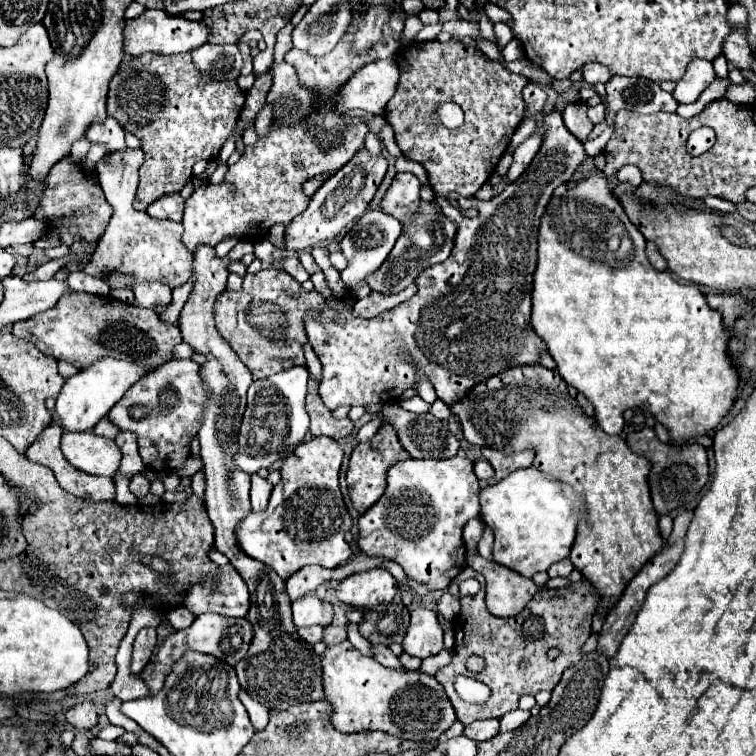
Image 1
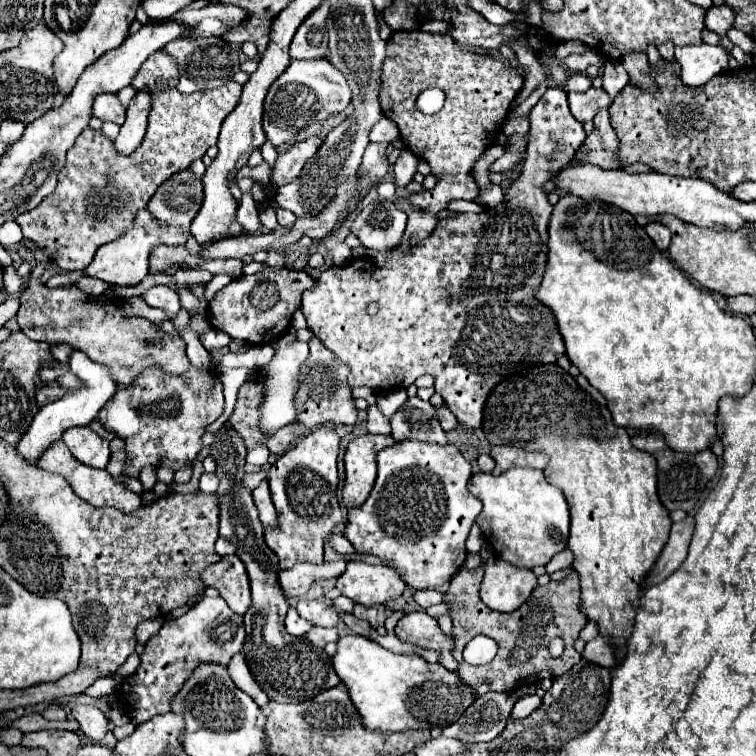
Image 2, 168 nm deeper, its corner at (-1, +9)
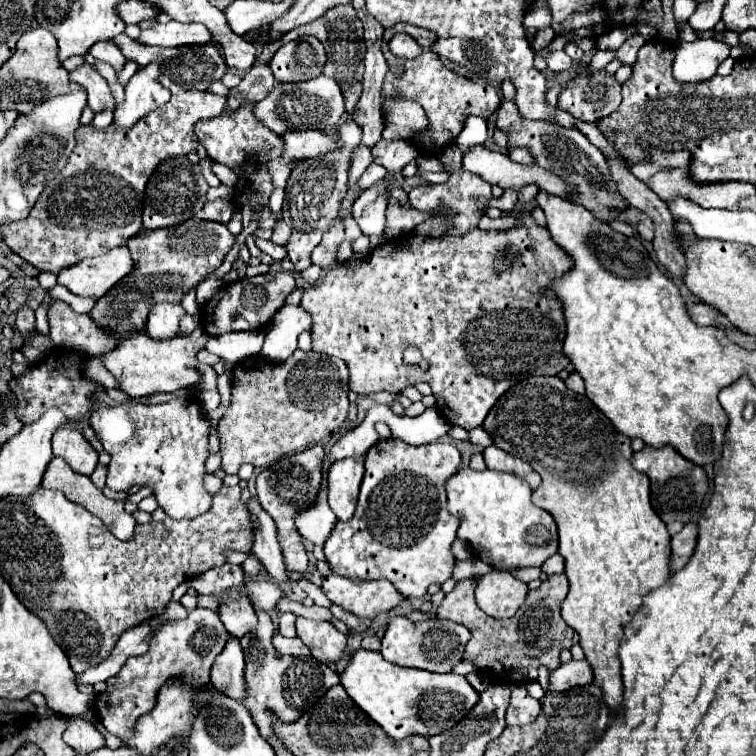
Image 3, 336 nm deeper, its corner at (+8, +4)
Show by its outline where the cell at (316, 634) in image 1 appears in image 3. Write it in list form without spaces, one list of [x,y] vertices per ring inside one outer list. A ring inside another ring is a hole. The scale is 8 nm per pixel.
[[[291,612],[281,614],[281,618],[279,618],[279,634],[291,636],[291,638],[297,636],[297,634],[295,634],[295,620],[297,620],[297,616],[291,614]]]

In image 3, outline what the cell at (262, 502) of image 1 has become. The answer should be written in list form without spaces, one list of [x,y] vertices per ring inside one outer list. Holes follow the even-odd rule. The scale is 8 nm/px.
[[[255,496],[249,502],[249,510],[259,518],[261,528],[255,530],[255,544],[253,544],[253,554],[255,558],[259,558],[261,566],[265,568],[265,572],[279,584],[287,582],[287,570],[283,564],[283,554],[277,542],[277,528],[275,522],[271,520],[269,514],[265,514],[265,510],[259,506],[259,502],[255,500]]]

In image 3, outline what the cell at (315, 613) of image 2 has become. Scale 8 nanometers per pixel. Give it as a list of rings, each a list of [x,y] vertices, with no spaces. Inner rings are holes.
[[[297,618],[297,636],[311,650],[311,656],[323,664],[339,662],[347,650],[347,636],[331,622]]]

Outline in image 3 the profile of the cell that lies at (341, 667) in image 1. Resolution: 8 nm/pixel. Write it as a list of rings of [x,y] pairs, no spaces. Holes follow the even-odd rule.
[[[357,650],[341,674],[341,684],[355,704],[371,714],[371,718],[395,740],[407,736],[435,736],[449,730],[459,720],[463,720],[469,710],[479,702],[479,692],[459,674],[433,674],[417,668],[401,668],[387,662],[381,652]]]

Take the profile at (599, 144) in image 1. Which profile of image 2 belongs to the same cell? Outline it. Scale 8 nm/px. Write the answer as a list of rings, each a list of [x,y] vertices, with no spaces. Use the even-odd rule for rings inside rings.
[[[606,61],[604,69],[602,69],[602,89],[610,95],[610,99],[614,99],[628,83],[628,73],[624,71],[624,67],[620,67],[618,61]]]

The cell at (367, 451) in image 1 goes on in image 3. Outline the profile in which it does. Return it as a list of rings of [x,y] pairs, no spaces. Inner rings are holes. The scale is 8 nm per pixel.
[[[363,456],[339,460],[329,468],[329,506],[339,520],[351,520],[363,472]]]

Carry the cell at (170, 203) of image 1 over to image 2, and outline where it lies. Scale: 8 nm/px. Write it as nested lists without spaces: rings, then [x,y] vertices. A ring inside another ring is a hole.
[[[186,169],[186,171],[172,175],[168,181],[164,181],[158,187],[158,191],[152,195],[152,199],[148,201],[148,211],[156,219],[160,219],[168,225],[180,225],[186,229],[186,233],[188,233],[186,249],[194,257],[200,253],[200,247],[194,241],[194,237],[190,235],[188,227],[202,205],[202,197],[204,197],[202,181],[196,179],[190,169]]]

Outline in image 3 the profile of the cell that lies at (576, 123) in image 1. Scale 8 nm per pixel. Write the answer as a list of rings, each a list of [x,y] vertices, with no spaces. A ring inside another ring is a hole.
[[[589,66],[577,68],[577,78],[569,80],[559,94],[559,108],[577,120],[599,122],[621,104],[621,84],[605,70],[591,72]]]

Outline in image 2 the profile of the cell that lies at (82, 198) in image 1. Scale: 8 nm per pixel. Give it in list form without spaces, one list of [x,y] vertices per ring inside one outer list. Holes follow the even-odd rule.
[[[162,49],[152,53],[130,83],[136,91],[148,91],[152,95],[148,131],[136,153],[130,157],[116,155],[110,139],[104,139],[100,131],[84,129],[66,155],[66,165],[58,173],[56,191],[32,211],[16,217],[24,237],[46,249],[50,257],[56,257],[60,269],[86,269],[92,263],[96,249],[120,237],[132,225],[134,211],[146,207],[150,197],[168,177],[188,169],[192,161],[204,157],[210,145],[218,143],[220,125],[238,105],[242,85],[228,81],[224,83],[224,89],[206,89],[184,95],[174,89],[178,77],[178,65],[172,55],[162,53]],[[158,79],[166,79],[170,89],[156,89]]]

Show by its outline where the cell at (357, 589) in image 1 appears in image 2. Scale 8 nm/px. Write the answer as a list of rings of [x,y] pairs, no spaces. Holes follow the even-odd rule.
[[[350,561],[346,571],[338,577],[336,587],[354,603],[378,605],[400,597],[406,583],[388,565]]]

